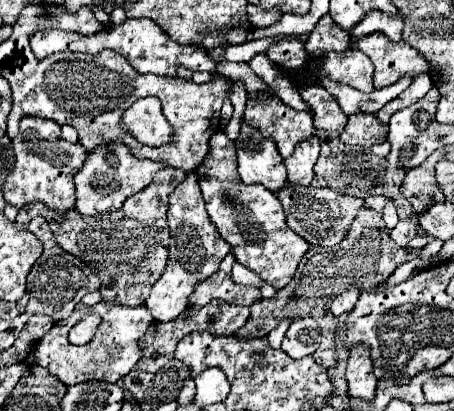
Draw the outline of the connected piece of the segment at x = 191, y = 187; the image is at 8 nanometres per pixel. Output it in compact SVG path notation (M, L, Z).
M190 172L186 180L176 186L176 190L170 194L170 208L168 208L168 226L170 226L170 260L166 264L166 272L162 272L160 280L152 286L152 292L146 300L146 308L158 322L168 322L178 318L188 308L188 298L194 292L196 284L200 280L206 280L212 276L224 256L230 252L230 244L222 240L222 236L216 232L216 226L212 224L210 216L204 208L204 198L196 180L196 174Z

